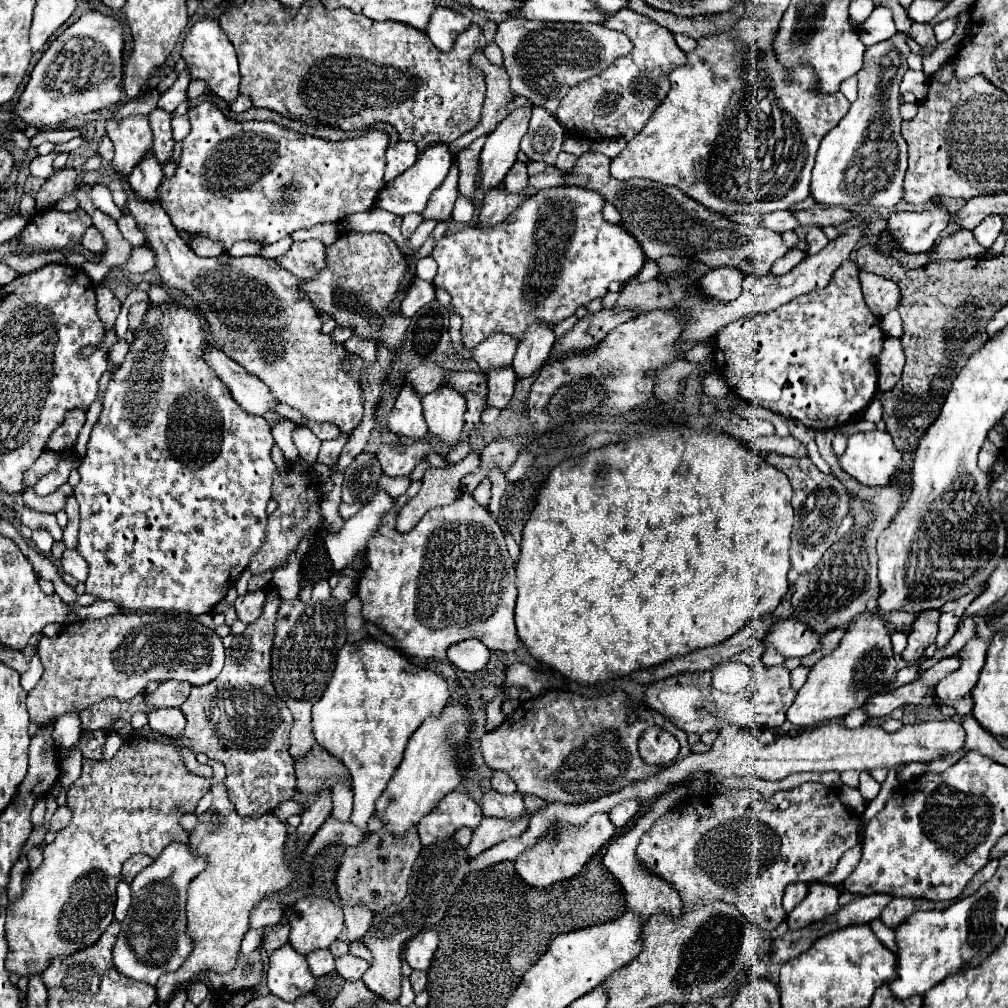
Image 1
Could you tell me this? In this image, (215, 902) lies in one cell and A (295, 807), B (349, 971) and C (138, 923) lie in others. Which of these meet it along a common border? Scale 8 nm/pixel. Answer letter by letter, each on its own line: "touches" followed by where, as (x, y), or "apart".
A: touches (279, 817)
B: apart
C: touches (187, 913)

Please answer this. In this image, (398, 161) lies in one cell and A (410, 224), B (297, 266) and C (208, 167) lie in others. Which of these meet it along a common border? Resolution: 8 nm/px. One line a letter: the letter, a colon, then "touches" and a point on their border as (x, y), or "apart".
A: apart
B: apart
C: touches (385, 163)

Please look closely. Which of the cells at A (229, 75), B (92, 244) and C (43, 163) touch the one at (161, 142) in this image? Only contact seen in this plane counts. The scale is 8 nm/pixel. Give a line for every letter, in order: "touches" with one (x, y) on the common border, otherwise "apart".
A: apart
B: apart
C: apart

